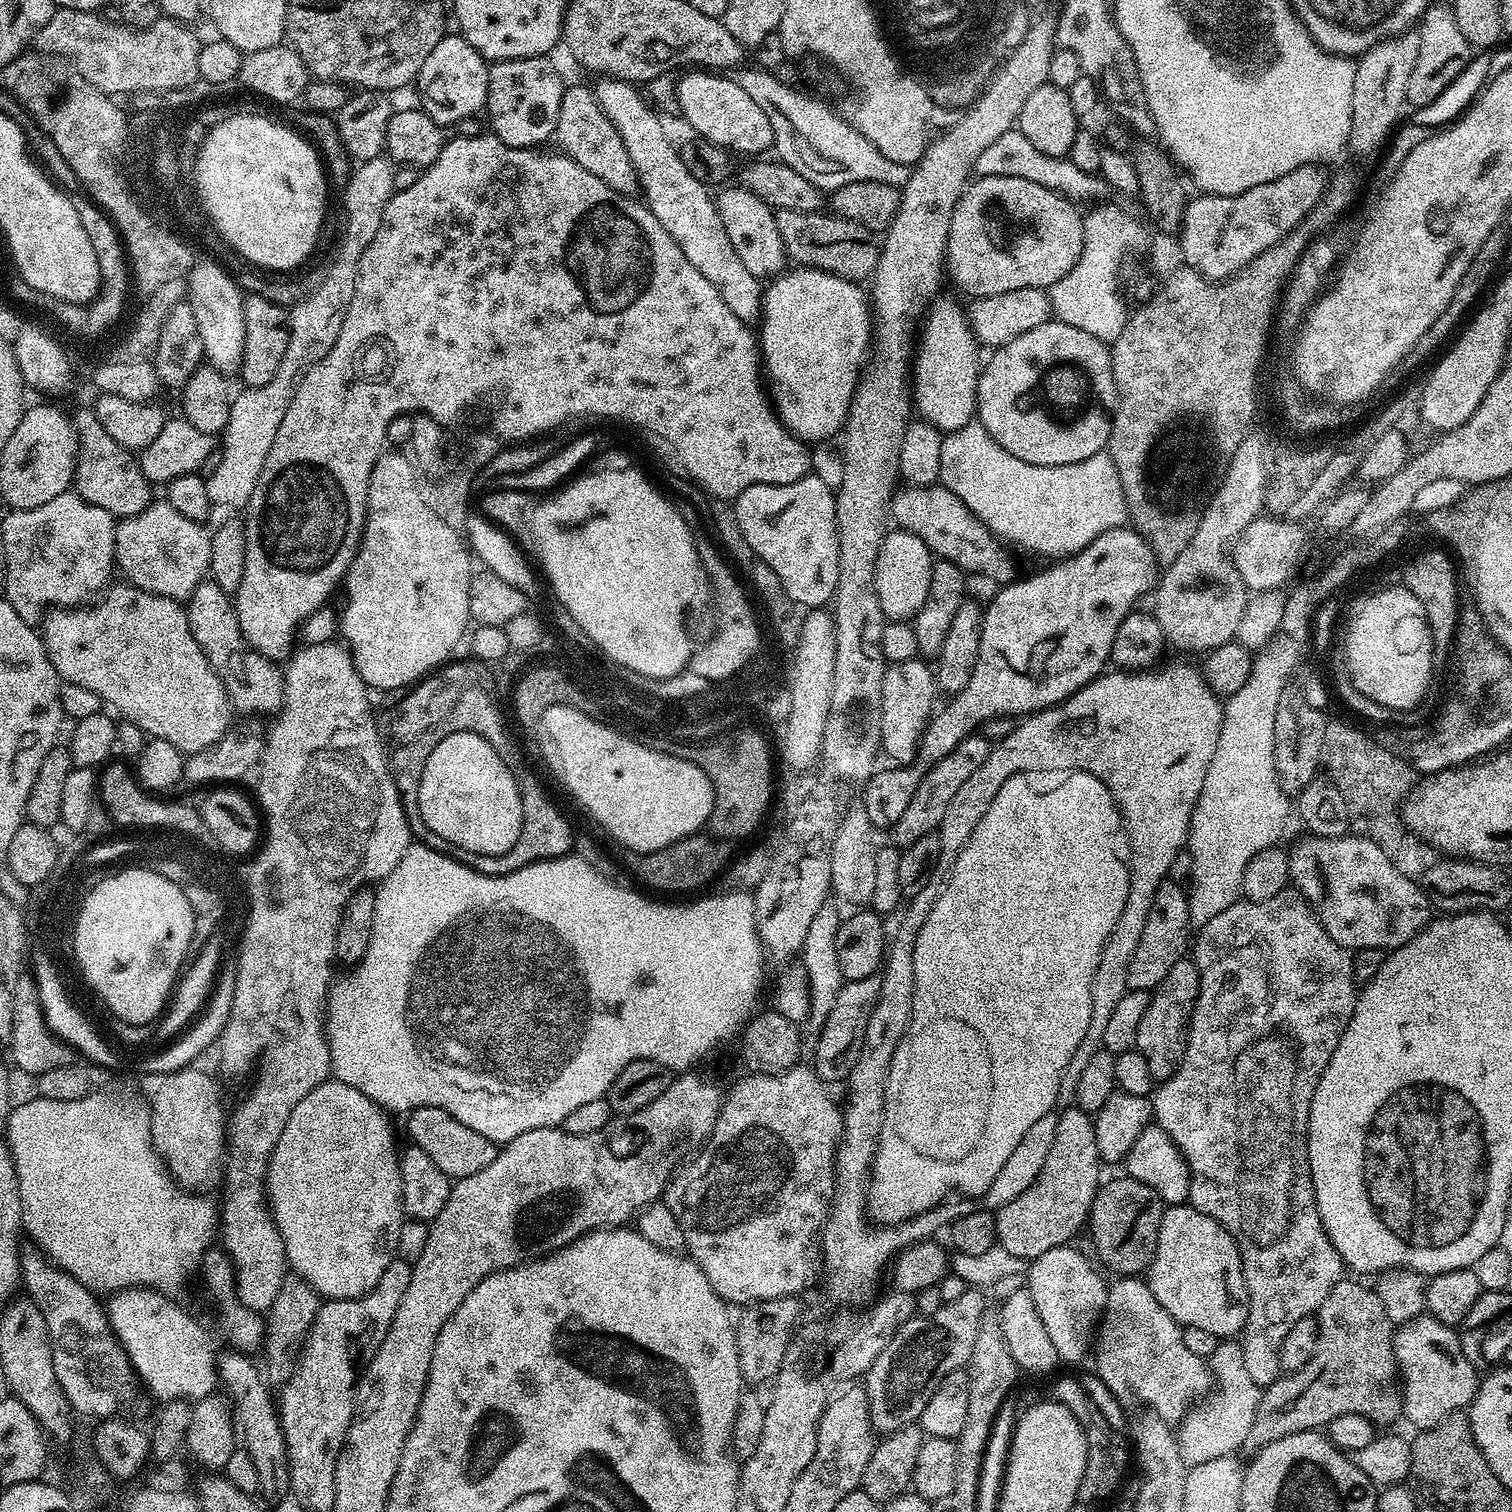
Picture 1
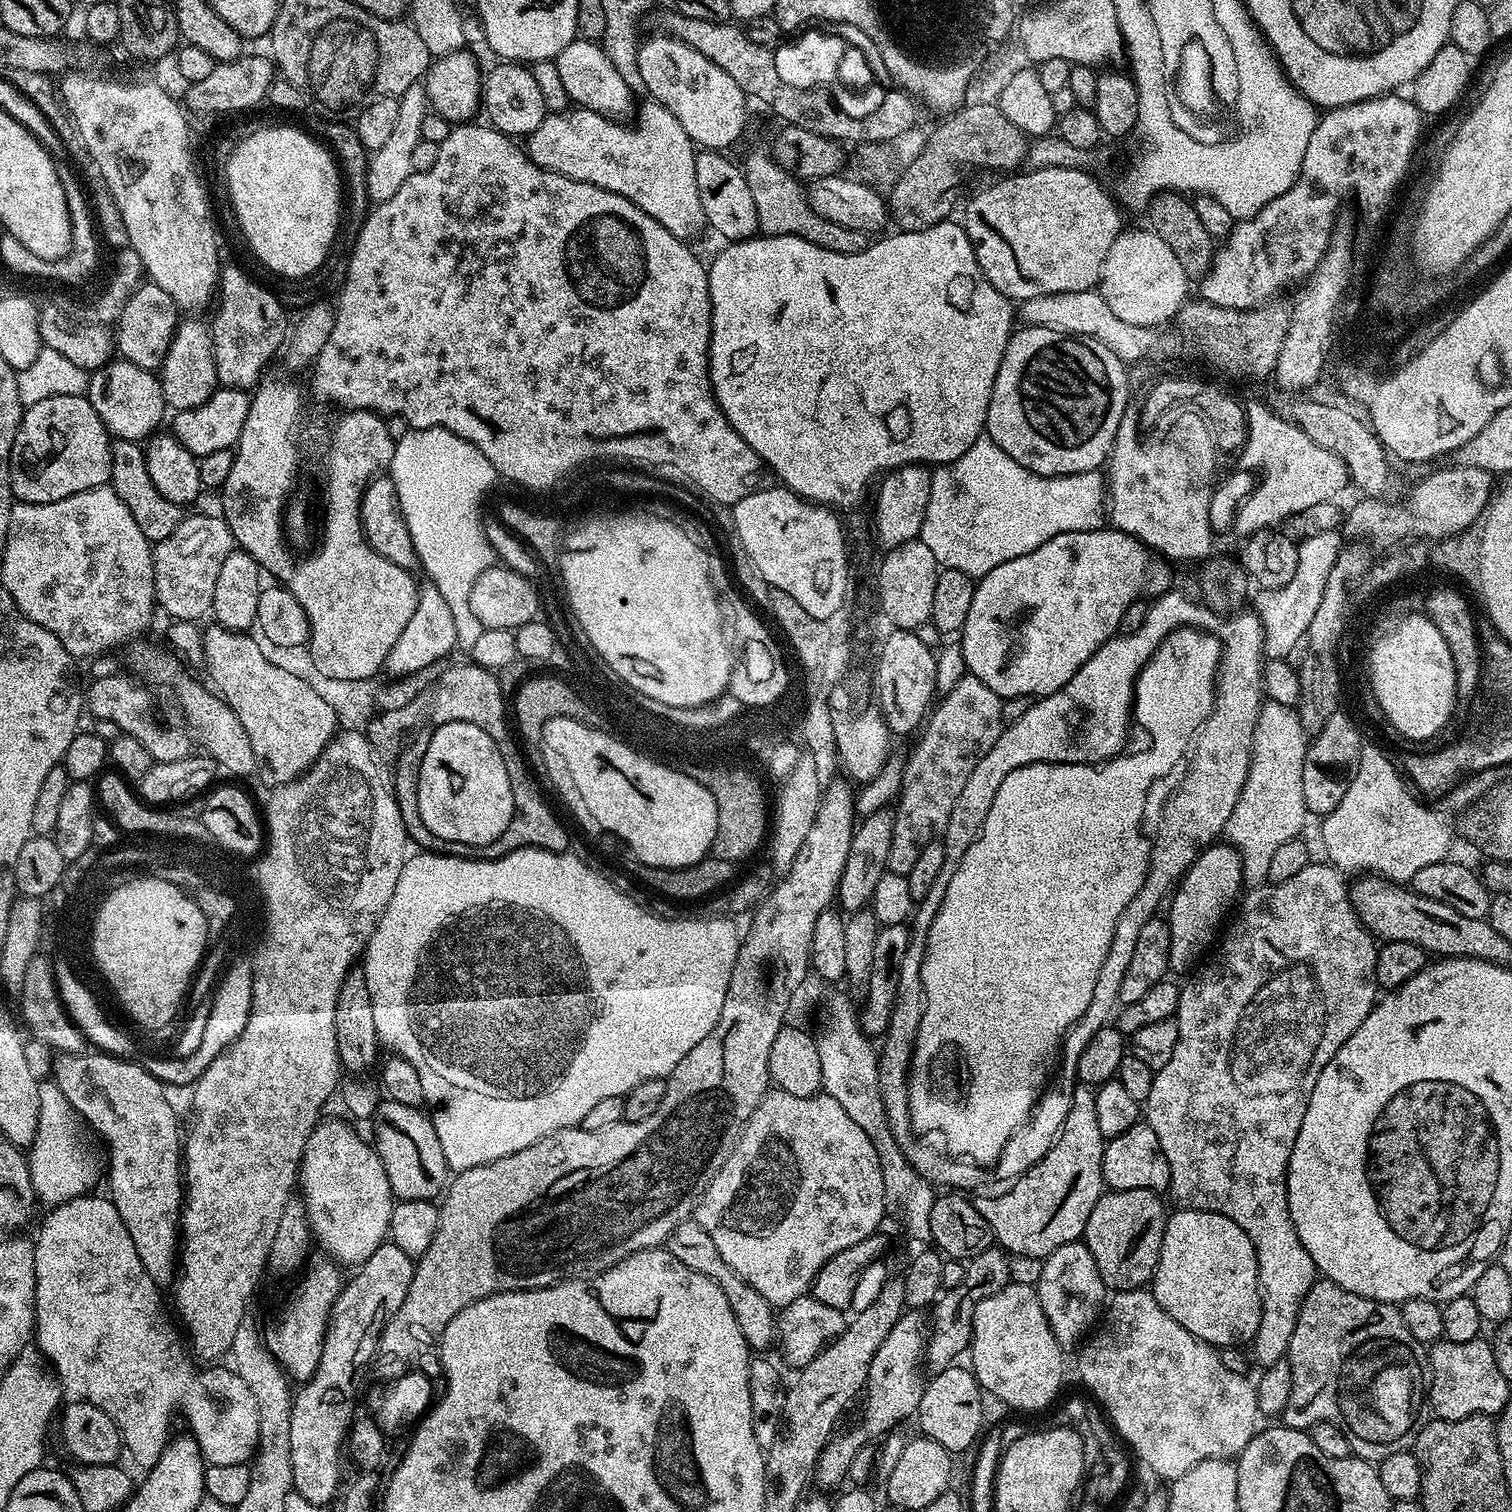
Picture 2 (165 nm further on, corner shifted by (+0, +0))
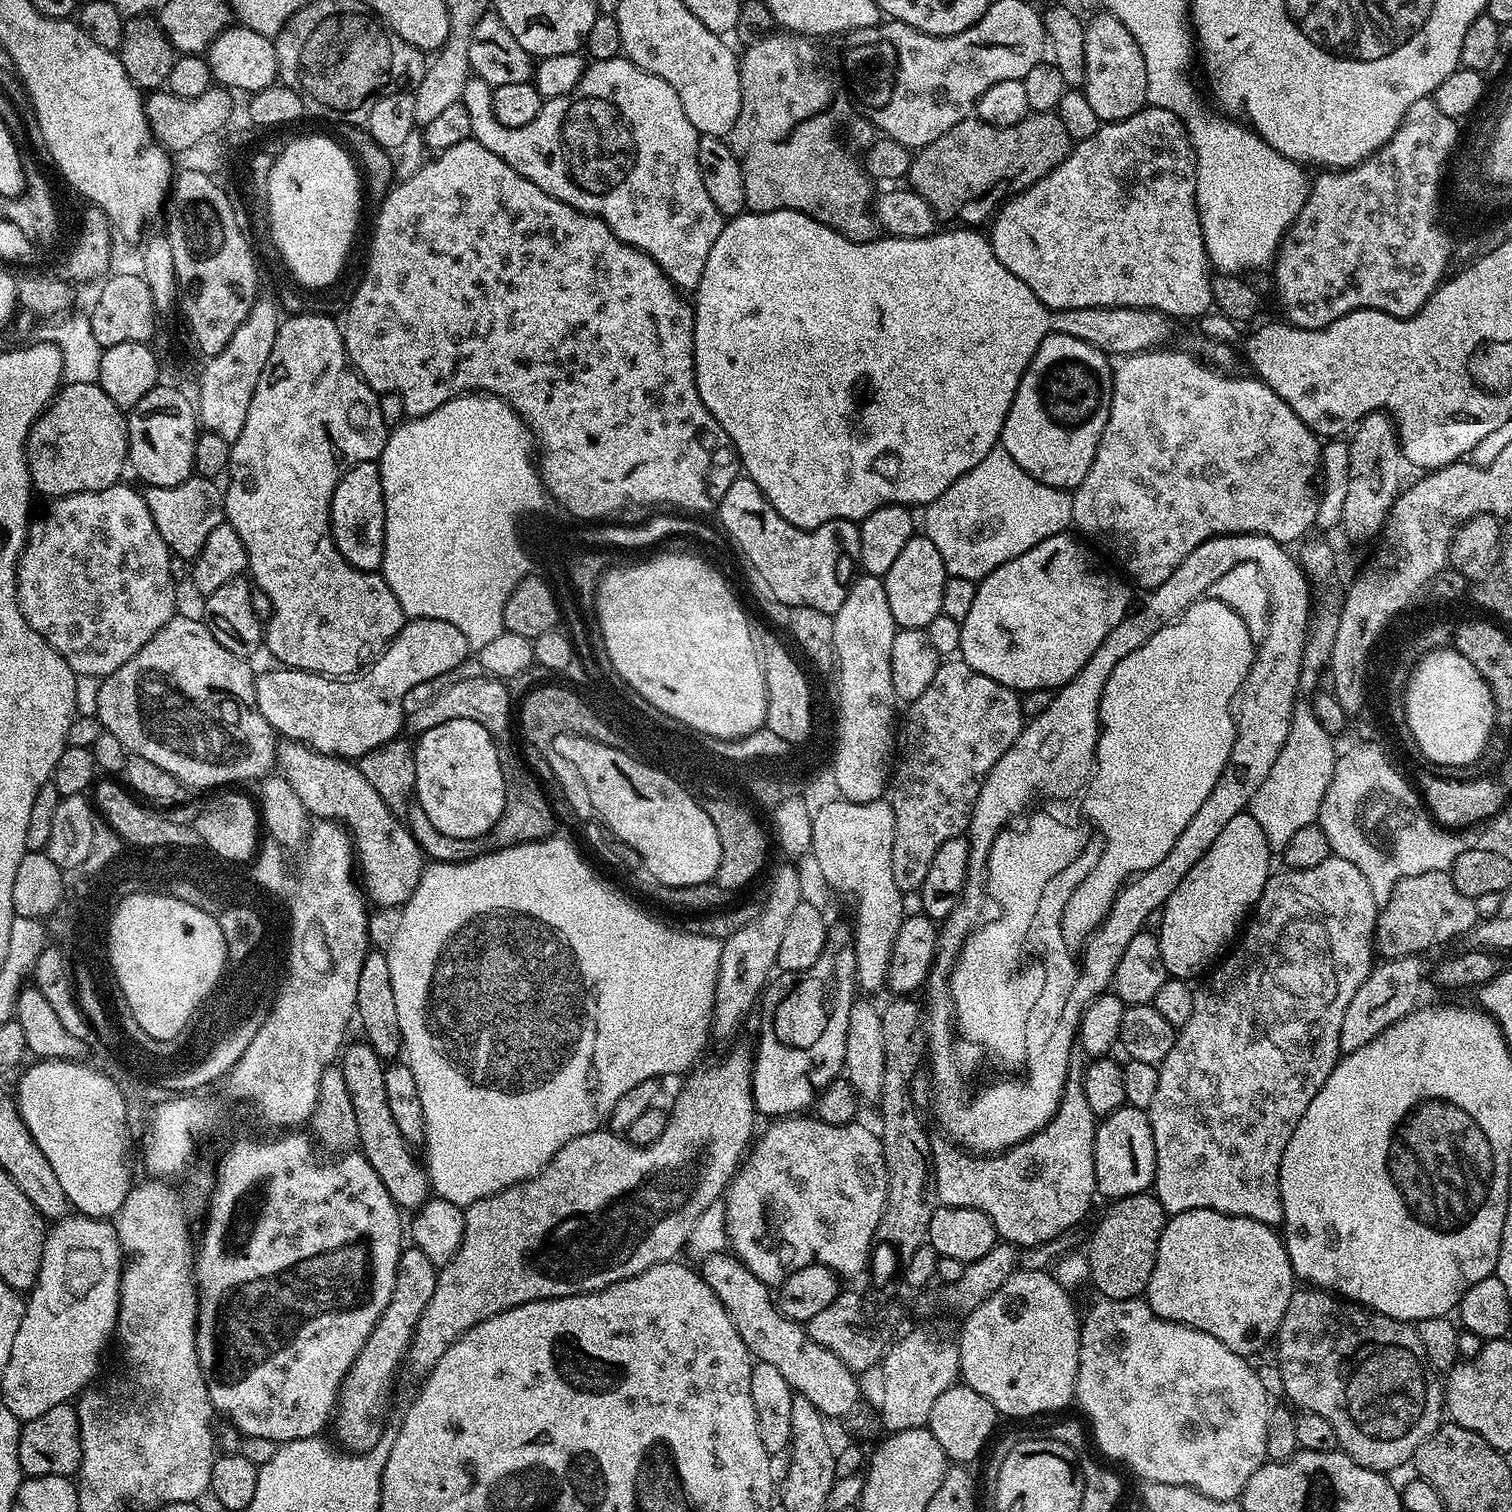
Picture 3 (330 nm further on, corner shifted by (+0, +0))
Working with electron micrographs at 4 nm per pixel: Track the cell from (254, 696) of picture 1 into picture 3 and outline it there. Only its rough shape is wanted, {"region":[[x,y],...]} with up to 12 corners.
{"region":[[281,739],[309,817],[347,828],[365,897],[403,906],[426,857],[357,765]]}

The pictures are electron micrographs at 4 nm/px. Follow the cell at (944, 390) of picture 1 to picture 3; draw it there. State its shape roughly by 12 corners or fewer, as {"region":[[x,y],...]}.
{"region":[[725,223],[698,394],[799,528],[927,506],[1054,316],[968,226]]}

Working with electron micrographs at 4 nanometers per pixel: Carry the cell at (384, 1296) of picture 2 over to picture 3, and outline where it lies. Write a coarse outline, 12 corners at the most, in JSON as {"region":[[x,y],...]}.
{"region":[[401,1251],[390,1302],[340,1384],[341,1449],[385,1435],[392,1379],[437,1265]]}

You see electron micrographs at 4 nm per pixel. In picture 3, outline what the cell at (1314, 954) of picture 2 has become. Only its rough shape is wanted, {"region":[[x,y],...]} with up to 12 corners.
{"region":[[1269,875],[1146,1111],[1165,1213],[1283,1225],[1378,906]]}

